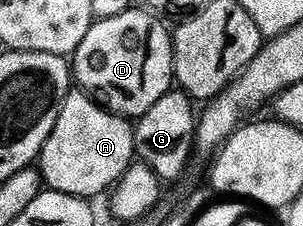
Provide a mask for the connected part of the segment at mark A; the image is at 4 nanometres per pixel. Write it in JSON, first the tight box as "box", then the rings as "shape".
{"box":[38,89,133,197],"shape":[[[79,89],[69,90],[58,109],[54,129],[50,129],[38,156],[43,186],[49,191],[81,197],[107,192],[133,162],[133,130],[133,124],[125,116],[106,110]]]}

